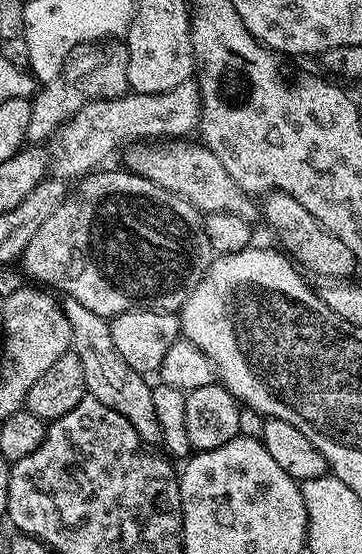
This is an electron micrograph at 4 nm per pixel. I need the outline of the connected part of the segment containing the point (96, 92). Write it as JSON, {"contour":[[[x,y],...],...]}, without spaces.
{"contour":[[[100,42],[69,56],[68,63],[60,71],[59,80],[45,83],[31,99],[30,126],[26,126],[27,143],[40,146],[48,142],[44,140],[51,141],[60,127],[91,100],[115,100],[117,96],[125,95],[129,91],[127,61],[128,46],[124,42]]]}

